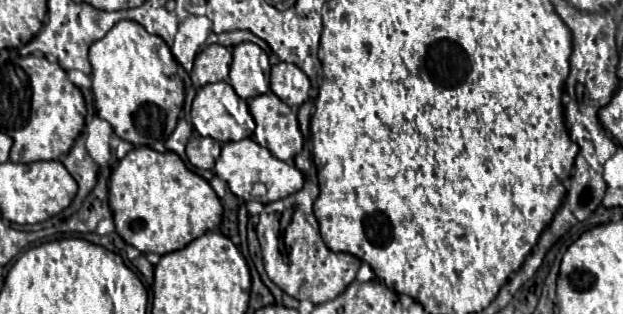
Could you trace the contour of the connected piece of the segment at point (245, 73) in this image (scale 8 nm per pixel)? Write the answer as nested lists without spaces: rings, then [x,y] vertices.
[[[239,43],[232,49],[229,85],[239,97],[251,99],[270,89],[269,56],[255,43]]]

